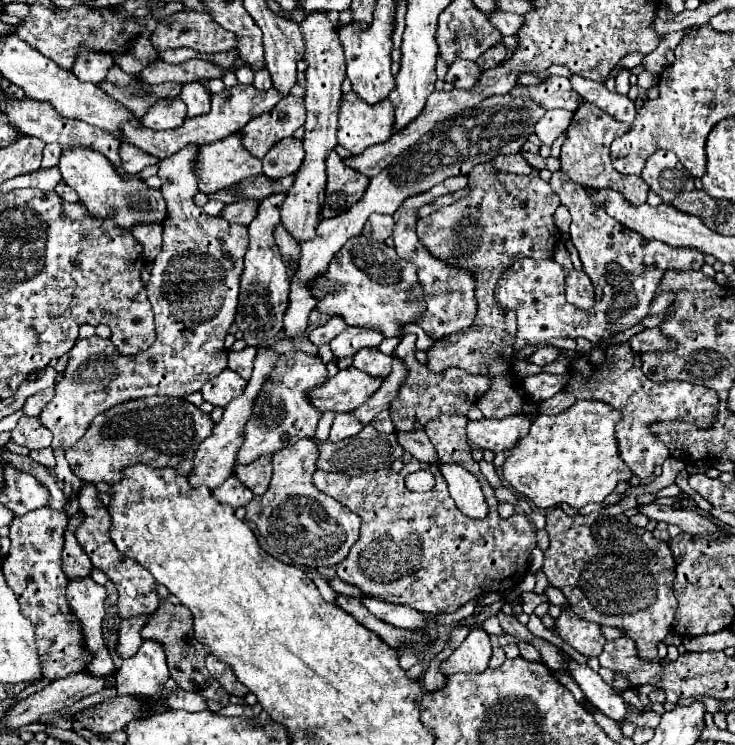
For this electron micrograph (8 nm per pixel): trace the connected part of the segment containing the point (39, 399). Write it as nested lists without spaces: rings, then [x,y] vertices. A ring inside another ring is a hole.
[[[54,387],[44,389],[44,391],[28,397],[26,403],[24,403],[24,407],[22,407],[24,415],[30,415],[30,417],[32,417],[32,415],[40,415],[40,411],[46,407],[46,403],[48,403],[52,397],[54,397]]]

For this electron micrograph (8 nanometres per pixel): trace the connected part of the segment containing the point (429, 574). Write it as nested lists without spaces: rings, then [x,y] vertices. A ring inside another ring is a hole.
[[[440,415],[438,419],[430,421],[424,431],[430,437],[430,441],[436,447],[436,453],[442,463],[458,463],[466,467],[480,483],[486,503],[488,503],[488,515],[484,519],[470,519],[466,517],[454,503],[454,499],[448,493],[448,483],[440,469],[436,465],[426,465],[416,459],[404,465],[400,473],[394,473],[392,469],[384,471],[374,471],[358,477],[350,477],[344,473],[326,473],[326,471],[316,471],[314,473],[314,485],[326,493],[332,495],[336,501],[344,503],[348,509],[360,515],[362,527],[360,527],[360,539],[348,553],[348,557],[336,565],[336,573],[342,581],[352,583],[364,591],[368,597],[376,597],[380,601],[390,601],[390,603],[400,603],[408,605],[412,609],[424,611],[424,613],[454,613],[458,607],[468,603],[474,597],[486,595],[486,593],[508,593],[514,589],[522,577],[528,573],[528,561],[530,561],[530,551],[536,547],[536,529],[534,525],[526,519],[526,515],[514,513],[508,519],[502,519],[498,515],[498,499],[494,495],[494,489],[488,485],[486,477],[480,473],[478,463],[470,455],[470,445],[466,439],[466,421],[468,417],[462,415]],[[416,469],[428,469],[436,477],[436,485],[428,493],[412,493],[404,487],[404,477]]]

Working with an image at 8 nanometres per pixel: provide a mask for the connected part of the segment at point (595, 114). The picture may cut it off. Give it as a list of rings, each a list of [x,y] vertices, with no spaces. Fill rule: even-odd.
[[[582,103],[574,113],[572,123],[566,131],[566,139],[562,143],[560,171],[566,173],[572,181],[576,181],[580,185],[586,185],[586,187],[594,187],[594,189],[608,187],[608,189],[620,191],[632,205],[646,203],[646,193],[648,193],[646,181],[640,175],[618,173],[610,163],[610,143],[612,143],[612,139],[626,133],[628,129],[630,129],[630,125],[614,121],[610,115],[600,111],[596,105]]]

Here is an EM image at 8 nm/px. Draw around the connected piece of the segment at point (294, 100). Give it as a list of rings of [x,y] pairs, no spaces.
[[[288,95],[276,107],[256,119],[252,119],[244,131],[244,147],[262,159],[266,151],[284,137],[290,137],[306,121],[304,99]]]

